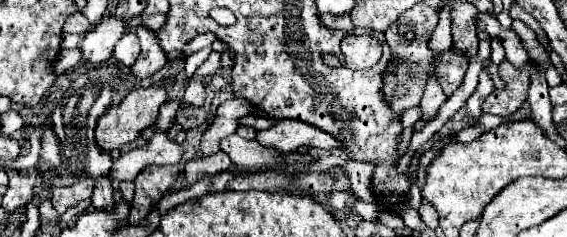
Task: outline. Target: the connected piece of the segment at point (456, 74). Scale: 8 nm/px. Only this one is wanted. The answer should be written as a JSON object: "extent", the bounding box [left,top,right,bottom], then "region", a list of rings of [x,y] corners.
{"extent":[437,49,469,97],"region":[[[451,49],[441,55],[441,61],[437,63],[437,79],[447,97],[451,97],[453,91],[463,83],[463,75],[467,67],[469,67],[469,59],[465,55],[457,55]]]}

